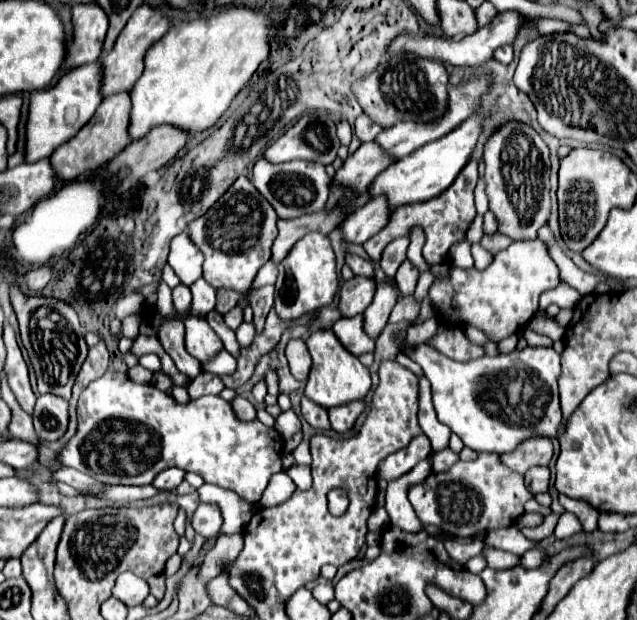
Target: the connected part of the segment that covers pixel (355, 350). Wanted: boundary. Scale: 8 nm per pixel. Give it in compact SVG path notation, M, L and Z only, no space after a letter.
M352 316L352 318L340 318L332 330L336 332L336 336L340 338L340 342L344 344L344 348L348 348L348 352L352 352L354 356L362 356L366 352L374 352L376 340L370 338L364 332L364 316Z

